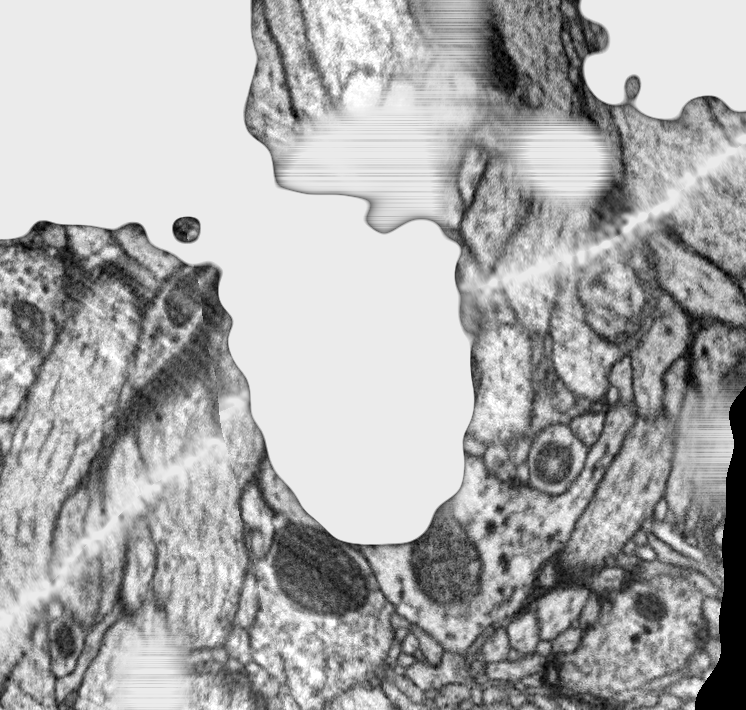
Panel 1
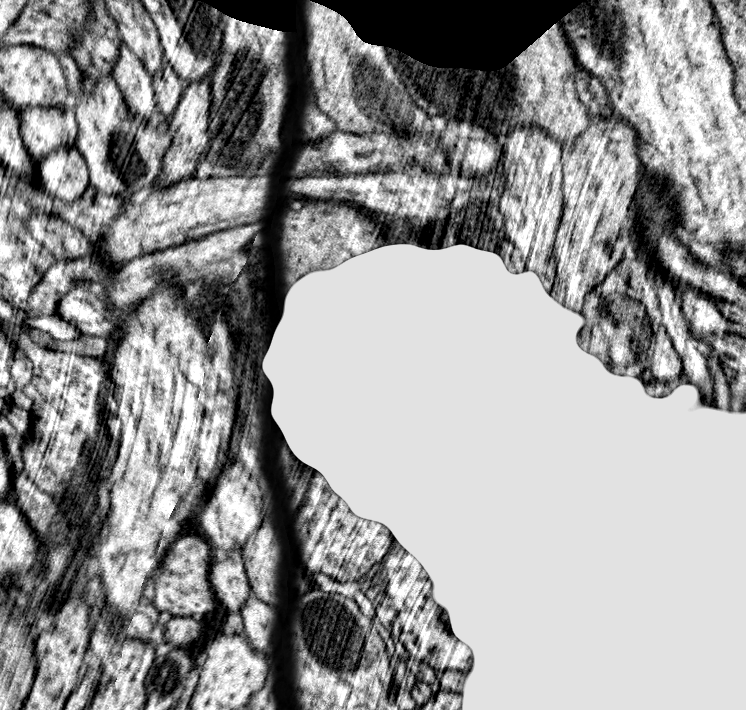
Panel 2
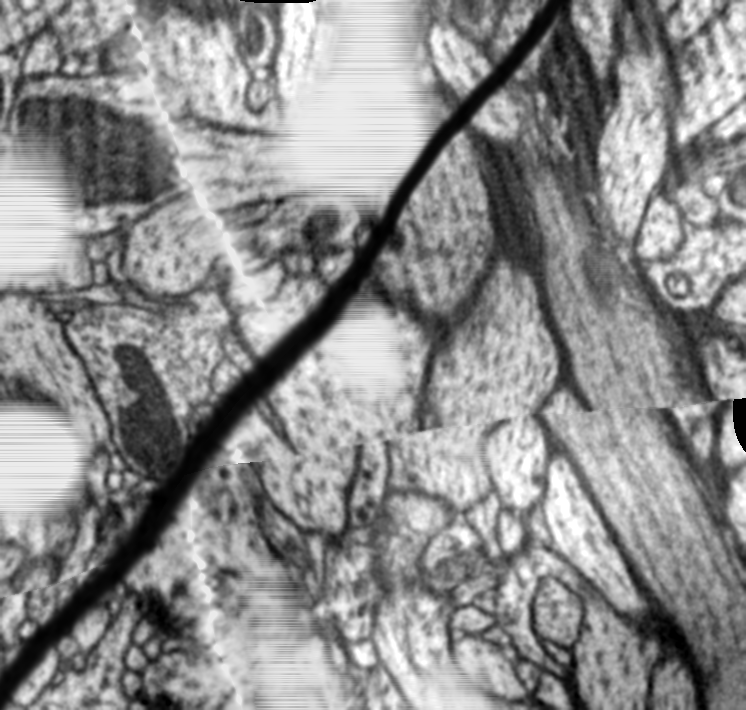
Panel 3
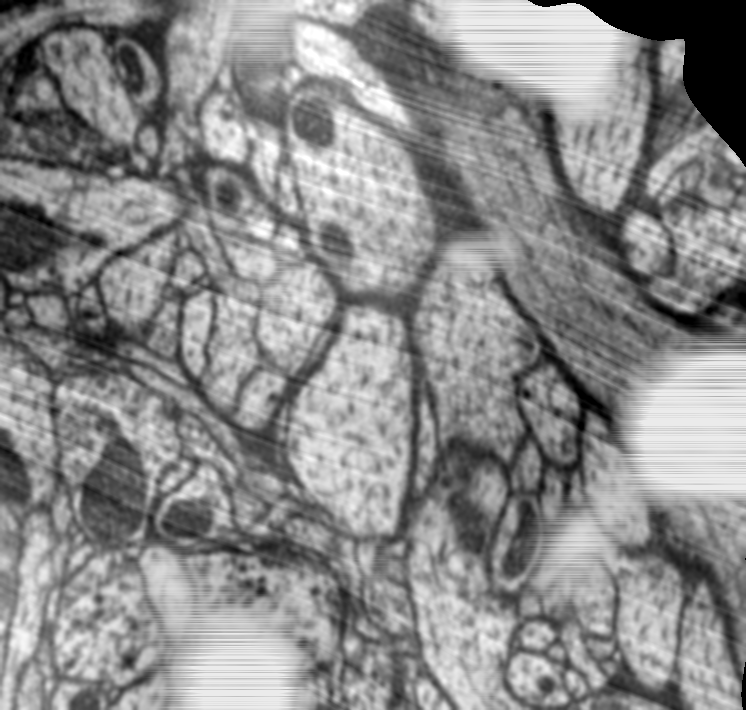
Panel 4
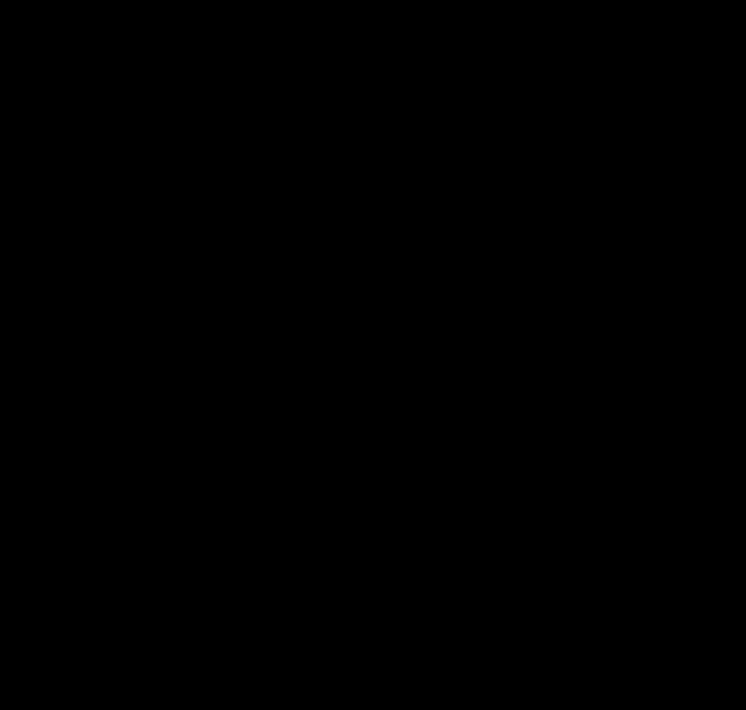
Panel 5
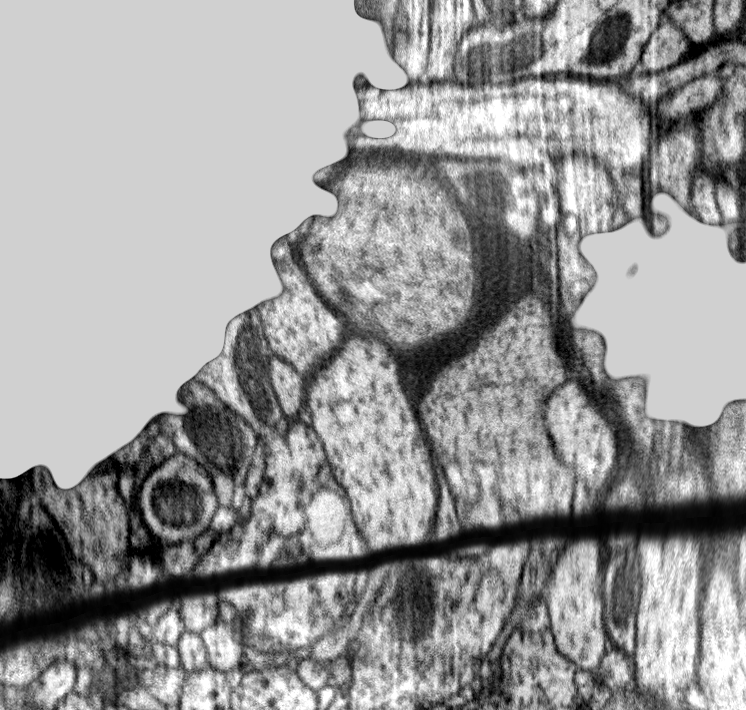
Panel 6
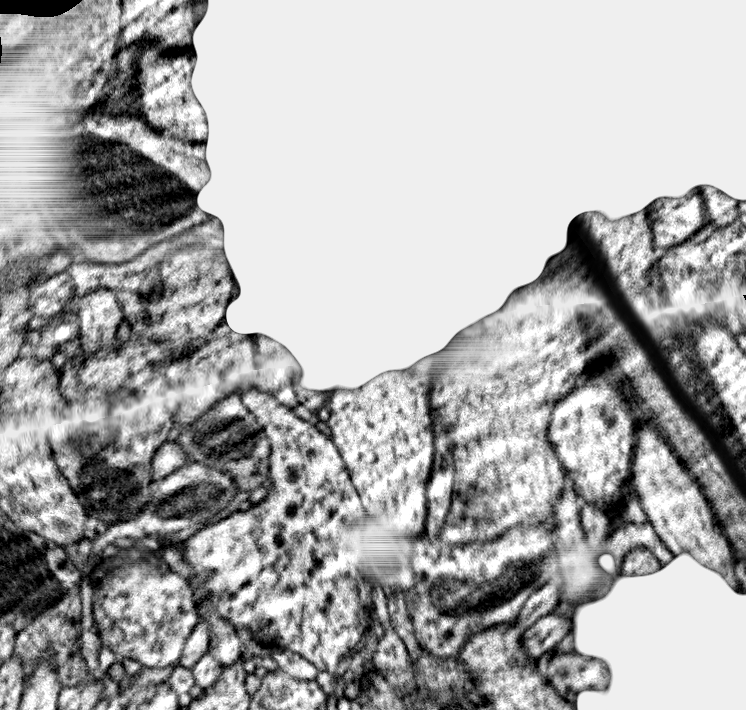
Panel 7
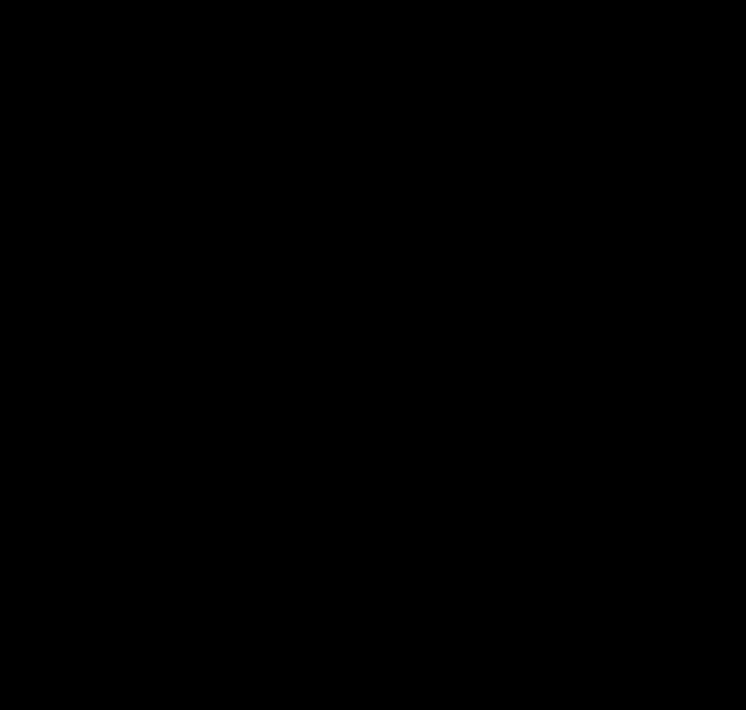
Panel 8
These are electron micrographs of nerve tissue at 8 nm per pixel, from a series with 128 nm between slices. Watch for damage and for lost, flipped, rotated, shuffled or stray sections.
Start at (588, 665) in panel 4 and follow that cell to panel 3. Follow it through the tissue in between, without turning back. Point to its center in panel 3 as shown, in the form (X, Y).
(555, 695)

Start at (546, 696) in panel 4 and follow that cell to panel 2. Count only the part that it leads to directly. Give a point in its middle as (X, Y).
(233, 674)

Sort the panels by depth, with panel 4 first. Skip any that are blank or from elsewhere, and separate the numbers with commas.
4, 3, 7, 6, 2, 1

